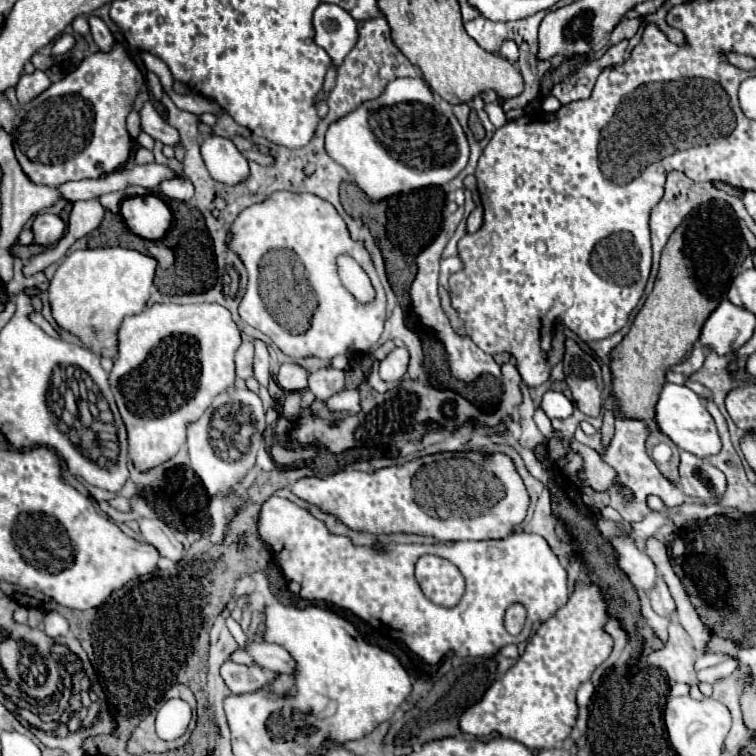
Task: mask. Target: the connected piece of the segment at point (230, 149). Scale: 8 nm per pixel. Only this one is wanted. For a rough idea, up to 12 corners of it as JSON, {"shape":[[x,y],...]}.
{"shape":[[208,134],[200,152],[214,180],[238,184],[248,160],[230,138]]}

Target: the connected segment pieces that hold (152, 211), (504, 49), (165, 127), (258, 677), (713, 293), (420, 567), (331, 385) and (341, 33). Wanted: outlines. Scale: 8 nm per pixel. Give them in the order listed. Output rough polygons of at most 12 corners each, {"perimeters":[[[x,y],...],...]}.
{"perimeters":[[[156,196],[122,200],[126,226],[146,240],[162,240],[172,224]],[[510,40],[502,42],[498,52],[506,60],[516,62],[518,46]],[[150,102],[140,110],[142,130],[172,148],[176,128],[164,122]],[[226,662],[220,674],[234,694],[272,684],[258,666]],[[732,206],[692,210],[612,352],[612,390],[654,424],[666,370],[690,356],[744,258]],[[436,556],[416,562],[424,596],[454,608],[466,588],[460,570]],[[328,364],[310,374],[316,400],[344,388],[344,370]],[[336,4],[314,10],[314,42],[336,66],[358,40],[356,20]]]}

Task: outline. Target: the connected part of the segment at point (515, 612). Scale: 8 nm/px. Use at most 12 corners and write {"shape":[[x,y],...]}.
{"shape":[[512,604],[506,610],[506,630],[520,634],[526,608],[522,604]]}

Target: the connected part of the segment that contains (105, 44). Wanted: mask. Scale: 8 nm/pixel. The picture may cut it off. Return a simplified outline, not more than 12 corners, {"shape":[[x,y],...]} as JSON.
{"shape":[[88,14],[94,42],[100,50],[110,50],[112,38],[108,26],[94,14]]}

